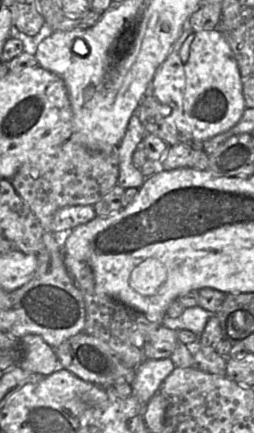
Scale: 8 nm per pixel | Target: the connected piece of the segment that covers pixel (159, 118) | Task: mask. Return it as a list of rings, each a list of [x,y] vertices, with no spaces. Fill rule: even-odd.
[[[152,94],[143,98],[136,114],[146,134],[159,137],[169,147],[179,143],[178,131],[172,122],[171,108],[161,104]]]

